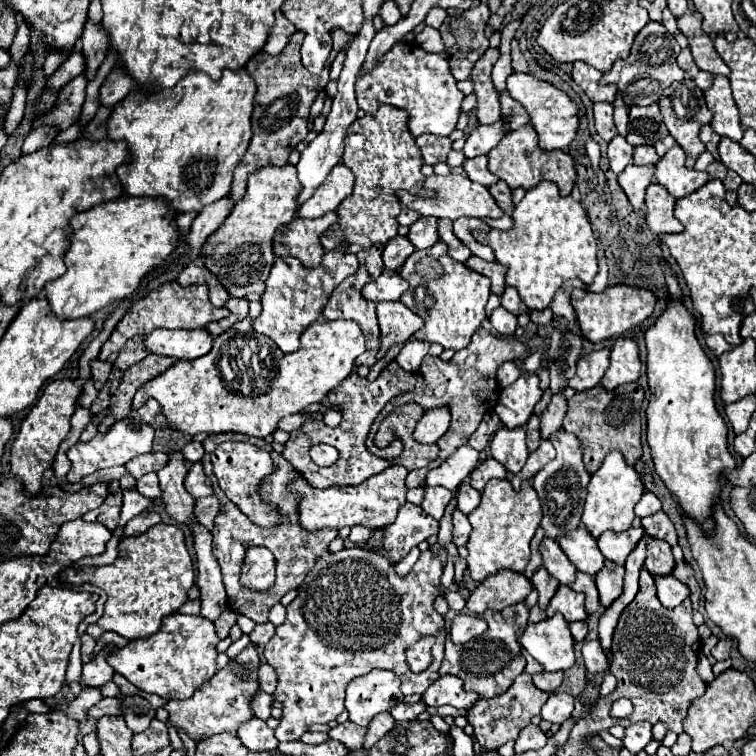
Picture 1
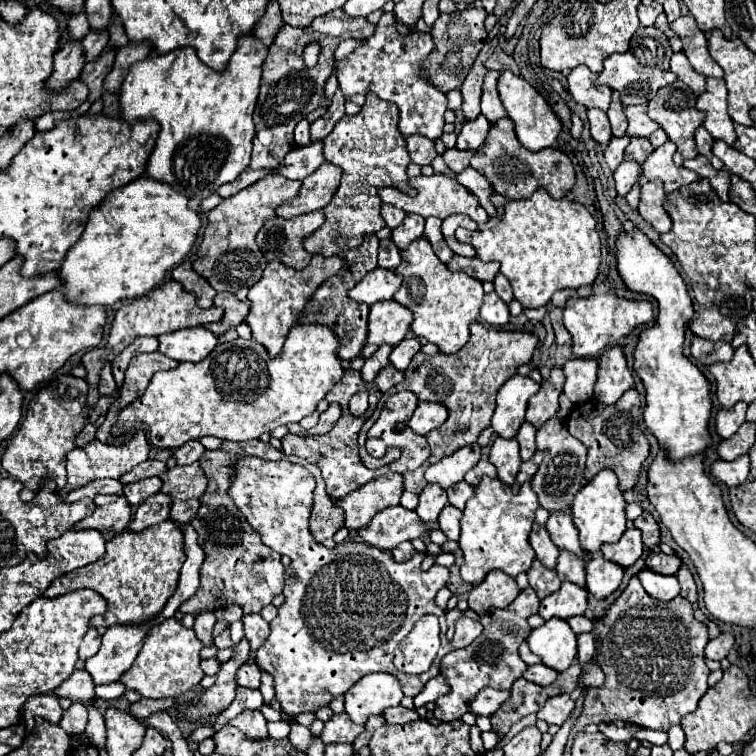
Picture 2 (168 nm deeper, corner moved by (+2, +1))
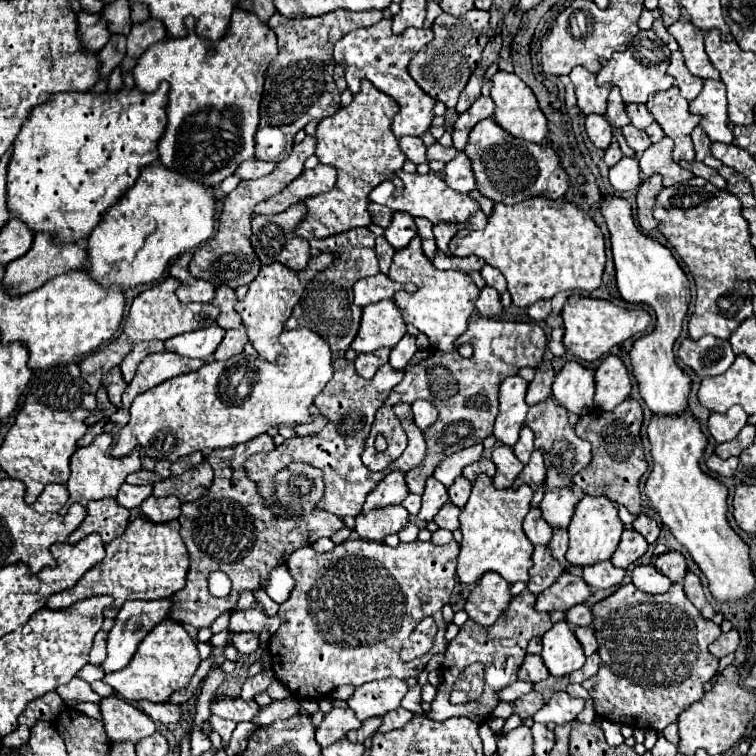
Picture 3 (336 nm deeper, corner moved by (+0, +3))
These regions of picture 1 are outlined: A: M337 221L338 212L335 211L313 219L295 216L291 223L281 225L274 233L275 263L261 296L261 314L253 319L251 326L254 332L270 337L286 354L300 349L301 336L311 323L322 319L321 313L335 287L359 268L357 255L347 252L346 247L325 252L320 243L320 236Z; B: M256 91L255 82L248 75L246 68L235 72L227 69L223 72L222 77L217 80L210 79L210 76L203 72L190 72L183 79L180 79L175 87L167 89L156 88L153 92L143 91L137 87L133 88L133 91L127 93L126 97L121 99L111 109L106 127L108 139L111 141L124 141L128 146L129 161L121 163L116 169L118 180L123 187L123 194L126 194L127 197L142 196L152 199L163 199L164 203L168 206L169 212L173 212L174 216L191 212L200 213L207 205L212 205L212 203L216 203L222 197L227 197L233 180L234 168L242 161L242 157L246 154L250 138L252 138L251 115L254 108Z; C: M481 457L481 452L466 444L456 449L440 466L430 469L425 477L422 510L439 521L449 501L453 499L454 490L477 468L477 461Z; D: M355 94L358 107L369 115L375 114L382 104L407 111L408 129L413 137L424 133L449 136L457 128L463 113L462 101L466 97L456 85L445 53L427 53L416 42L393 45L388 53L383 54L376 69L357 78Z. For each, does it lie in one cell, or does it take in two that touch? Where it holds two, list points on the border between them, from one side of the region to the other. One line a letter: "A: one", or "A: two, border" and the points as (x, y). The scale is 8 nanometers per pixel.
A: two, border (325, 252), (319, 263), (311, 267), (306, 266), (295, 256), (289, 254), (275, 256)
B: one
C: two, border (425, 486), (441, 485), (452, 492)
D: one

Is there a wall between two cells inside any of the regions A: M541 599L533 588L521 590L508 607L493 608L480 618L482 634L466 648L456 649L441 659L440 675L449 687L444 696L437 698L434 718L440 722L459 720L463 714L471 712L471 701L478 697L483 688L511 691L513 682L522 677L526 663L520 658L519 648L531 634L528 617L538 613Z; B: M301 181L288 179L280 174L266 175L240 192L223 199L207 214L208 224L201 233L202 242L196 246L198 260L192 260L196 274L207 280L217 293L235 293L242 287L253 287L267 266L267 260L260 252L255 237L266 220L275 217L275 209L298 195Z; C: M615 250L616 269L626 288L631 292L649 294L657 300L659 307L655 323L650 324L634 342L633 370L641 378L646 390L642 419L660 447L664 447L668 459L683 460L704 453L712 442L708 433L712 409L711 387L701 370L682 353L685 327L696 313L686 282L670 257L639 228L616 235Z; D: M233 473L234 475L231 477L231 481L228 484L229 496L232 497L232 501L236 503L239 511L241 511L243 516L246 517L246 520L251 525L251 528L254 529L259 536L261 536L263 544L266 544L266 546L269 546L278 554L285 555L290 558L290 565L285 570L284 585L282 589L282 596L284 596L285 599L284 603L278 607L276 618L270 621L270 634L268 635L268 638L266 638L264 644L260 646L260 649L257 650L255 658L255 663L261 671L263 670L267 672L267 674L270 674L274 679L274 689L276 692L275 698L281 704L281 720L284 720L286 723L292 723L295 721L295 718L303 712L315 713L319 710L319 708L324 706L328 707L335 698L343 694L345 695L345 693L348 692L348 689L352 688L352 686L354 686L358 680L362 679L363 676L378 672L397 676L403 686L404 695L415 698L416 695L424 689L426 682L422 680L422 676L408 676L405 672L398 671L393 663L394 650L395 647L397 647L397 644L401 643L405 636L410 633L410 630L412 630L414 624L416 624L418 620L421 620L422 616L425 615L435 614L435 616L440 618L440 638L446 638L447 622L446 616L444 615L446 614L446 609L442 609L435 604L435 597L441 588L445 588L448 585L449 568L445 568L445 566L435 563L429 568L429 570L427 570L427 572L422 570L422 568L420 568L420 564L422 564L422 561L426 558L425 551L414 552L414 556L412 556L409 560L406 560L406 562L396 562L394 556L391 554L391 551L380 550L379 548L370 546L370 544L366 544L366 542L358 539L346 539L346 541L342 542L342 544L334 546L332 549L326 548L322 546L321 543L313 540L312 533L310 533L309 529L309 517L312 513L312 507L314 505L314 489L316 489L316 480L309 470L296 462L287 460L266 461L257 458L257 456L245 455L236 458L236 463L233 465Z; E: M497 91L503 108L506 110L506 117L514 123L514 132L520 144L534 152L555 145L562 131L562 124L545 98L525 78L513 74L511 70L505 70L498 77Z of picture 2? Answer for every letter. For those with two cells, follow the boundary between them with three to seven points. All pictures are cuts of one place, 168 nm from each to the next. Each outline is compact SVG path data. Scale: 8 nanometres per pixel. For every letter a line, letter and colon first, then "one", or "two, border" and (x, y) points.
A: one
B: one
C: one
D: one
E: one

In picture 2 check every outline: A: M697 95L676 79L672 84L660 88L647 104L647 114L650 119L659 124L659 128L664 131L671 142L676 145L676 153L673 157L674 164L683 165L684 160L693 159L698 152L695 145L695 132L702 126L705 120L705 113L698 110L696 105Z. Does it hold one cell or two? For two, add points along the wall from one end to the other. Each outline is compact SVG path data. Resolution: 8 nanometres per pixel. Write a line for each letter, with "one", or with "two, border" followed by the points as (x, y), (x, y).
A: one

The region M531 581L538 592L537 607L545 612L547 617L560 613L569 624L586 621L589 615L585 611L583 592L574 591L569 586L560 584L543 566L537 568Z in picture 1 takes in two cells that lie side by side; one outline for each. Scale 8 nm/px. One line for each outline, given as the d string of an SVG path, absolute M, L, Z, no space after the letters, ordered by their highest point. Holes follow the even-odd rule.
M543 566L537 568L531 577L531 581L538 592L537 607L541 609L541 611L546 612L552 597L554 597L561 584L557 579L551 577Z
M559 585L545 612L547 617L552 617L556 613L562 614L569 624L586 621L589 615L585 611L583 592L574 591L569 586Z

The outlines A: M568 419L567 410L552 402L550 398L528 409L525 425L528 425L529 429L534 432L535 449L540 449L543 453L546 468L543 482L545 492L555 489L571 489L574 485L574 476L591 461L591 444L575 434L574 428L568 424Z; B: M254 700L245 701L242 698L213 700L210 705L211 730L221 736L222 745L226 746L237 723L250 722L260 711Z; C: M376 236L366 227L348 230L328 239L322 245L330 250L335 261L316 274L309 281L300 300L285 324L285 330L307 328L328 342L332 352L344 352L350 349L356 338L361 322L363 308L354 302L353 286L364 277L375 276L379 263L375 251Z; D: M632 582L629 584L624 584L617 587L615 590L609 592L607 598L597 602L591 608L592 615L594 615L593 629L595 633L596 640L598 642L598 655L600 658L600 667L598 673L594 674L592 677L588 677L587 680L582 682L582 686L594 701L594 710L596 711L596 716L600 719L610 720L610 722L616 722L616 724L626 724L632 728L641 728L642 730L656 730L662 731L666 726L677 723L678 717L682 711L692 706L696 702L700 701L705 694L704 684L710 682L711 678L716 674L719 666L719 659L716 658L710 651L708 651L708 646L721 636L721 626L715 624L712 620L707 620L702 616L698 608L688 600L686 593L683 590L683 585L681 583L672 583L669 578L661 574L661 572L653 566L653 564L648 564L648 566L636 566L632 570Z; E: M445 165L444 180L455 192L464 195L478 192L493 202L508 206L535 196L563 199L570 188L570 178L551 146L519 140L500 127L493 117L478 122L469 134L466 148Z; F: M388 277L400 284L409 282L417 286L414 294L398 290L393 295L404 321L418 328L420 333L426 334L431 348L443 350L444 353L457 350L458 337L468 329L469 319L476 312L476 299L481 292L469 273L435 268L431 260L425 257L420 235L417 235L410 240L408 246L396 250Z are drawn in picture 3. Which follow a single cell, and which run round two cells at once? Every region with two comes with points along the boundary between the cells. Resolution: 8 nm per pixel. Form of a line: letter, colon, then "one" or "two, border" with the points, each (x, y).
A: one
B: two, border (211, 715), (215, 714), (237, 722)
C: one
D: two, border (631, 583), (640, 590), (652, 594), (663, 593), (673, 583)
E: two, border (463, 150), (471, 162), (477, 191)
F: one

